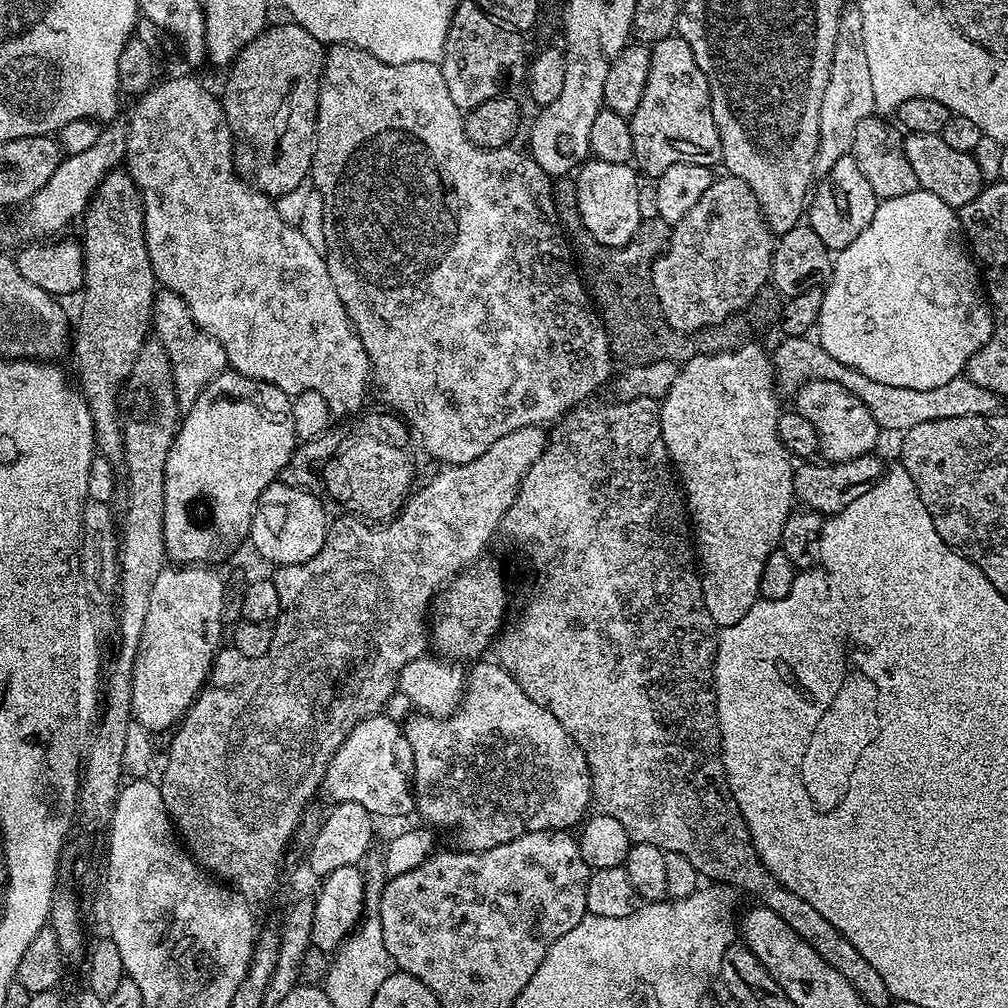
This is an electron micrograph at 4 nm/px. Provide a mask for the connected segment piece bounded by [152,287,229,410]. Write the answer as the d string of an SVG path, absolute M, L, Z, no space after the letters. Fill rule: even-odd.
M166 287L157 291L152 303L152 328L154 336L156 332L155 339L168 355L176 400L181 409L187 410L196 401L198 394L202 394L202 390L206 390L206 386L210 386L210 382L214 382L214 378L218 378L229 367L226 350L222 350L222 346L213 336L198 327L181 296Z

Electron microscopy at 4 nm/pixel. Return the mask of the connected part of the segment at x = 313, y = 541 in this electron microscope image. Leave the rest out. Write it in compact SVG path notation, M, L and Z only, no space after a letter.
M283 482L266 486L256 503L256 513L252 516L252 525L248 531L250 544L272 566L301 564L314 558L318 550L322 550L330 523L330 516L324 513L323 503L325 501L311 490L295 488Z

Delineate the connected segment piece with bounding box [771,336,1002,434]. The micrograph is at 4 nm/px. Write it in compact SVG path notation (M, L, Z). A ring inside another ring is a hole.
M784 336L776 352L771 353L776 383L789 394L799 392L803 384L812 380L833 380L844 390L850 390L874 414L874 422L885 432L903 434L909 432L921 422L938 422L938 418L966 418L967 416L990 416L1001 411L1001 397L995 392L978 386L967 375L955 376L943 386L934 386L934 390L906 390L902 386L886 386L886 382L874 382L866 378L856 368L842 366L838 358L830 358L826 350L815 339L808 336Z

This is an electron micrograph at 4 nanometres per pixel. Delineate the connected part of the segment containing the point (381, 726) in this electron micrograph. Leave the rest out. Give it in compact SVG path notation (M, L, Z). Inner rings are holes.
M377 714L375 716L367 716L365 720L362 722L358 722L354 726L354 730L350 730L350 734L346 734L346 738L342 742L340 746L338 746L338 750L334 754L334 758L330 758L330 762L326 766L326 774L324 775L324 782L322 785L323 795L329 796L329 801L332 804L341 804L342 802L358 802L359 804L364 804L366 806L366 810L371 812L373 817L380 818L380 816L408 816L413 815L414 812L414 792L410 787L409 777L406 775L404 777L404 772L400 769L400 764L396 761L396 743L402 740L402 728L395 724L394 721L388 717L388 714Z

